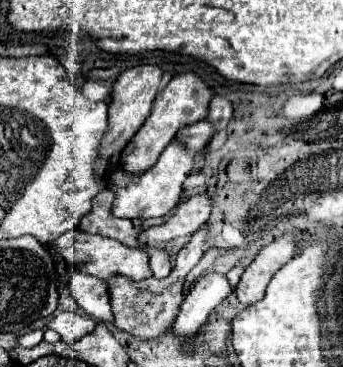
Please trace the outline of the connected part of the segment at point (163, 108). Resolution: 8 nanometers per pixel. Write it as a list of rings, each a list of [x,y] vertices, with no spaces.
[[[185,72],[185,74],[173,76],[171,82],[167,84],[167,88],[157,94],[149,118],[143,122],[143,126],[137,130],[137,134],[131,138],[131,142],[121,152],[121,158],[119,158],[121,170],[131,176],[139,176],[145,170],[149,170],[157,162],[157,158],[161,156],[165,146],[175,138],[177,130],[205,118],[209,100],[211,100],[211,92],[197,74]]]

